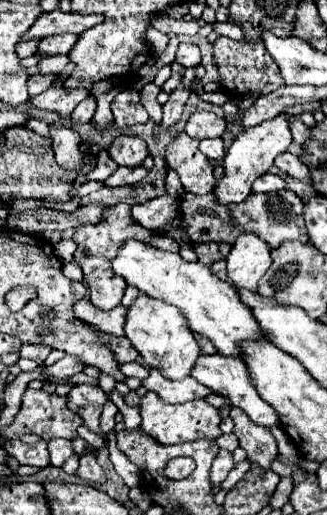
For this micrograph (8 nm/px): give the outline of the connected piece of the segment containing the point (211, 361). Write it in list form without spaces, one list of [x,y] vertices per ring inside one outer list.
[[[202,354],[200,362],[196,362],[196,370],[192,370],[192,376],[200,384],[208,386],[212,392],[216,392],[222,398],[226,398],[232,406],[244,410],[254,424],[262,424],[262,426],[268,426],[268,428],[280,424],[280,414],[268,402],[264,402],[258,396],[256,386],[254,386],[252,378],[250,378],[250,374],[248,374],[246,364],[244,362],[238,362],[238,358],[224,358],[222,354],[214,354],[214,356],[204,356]]]

